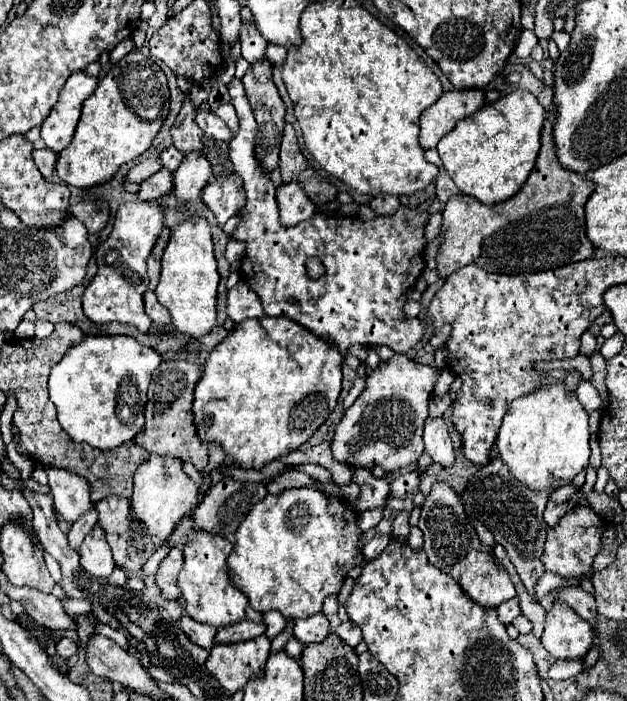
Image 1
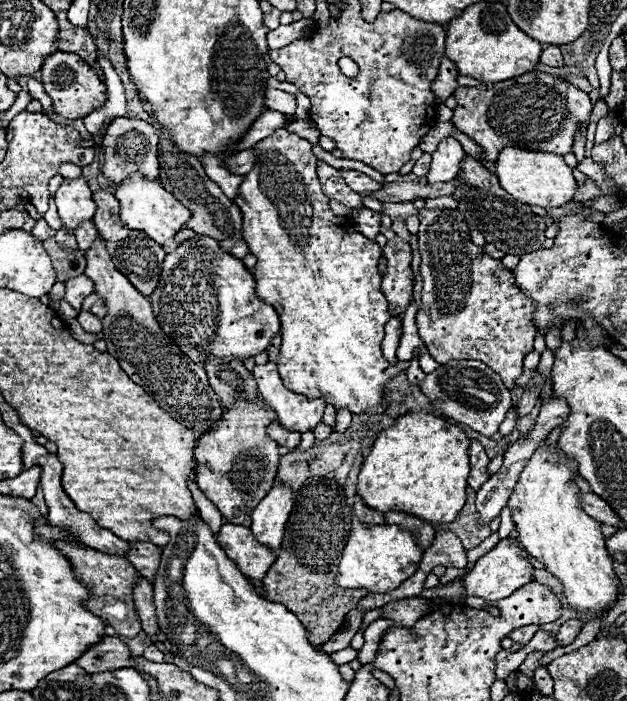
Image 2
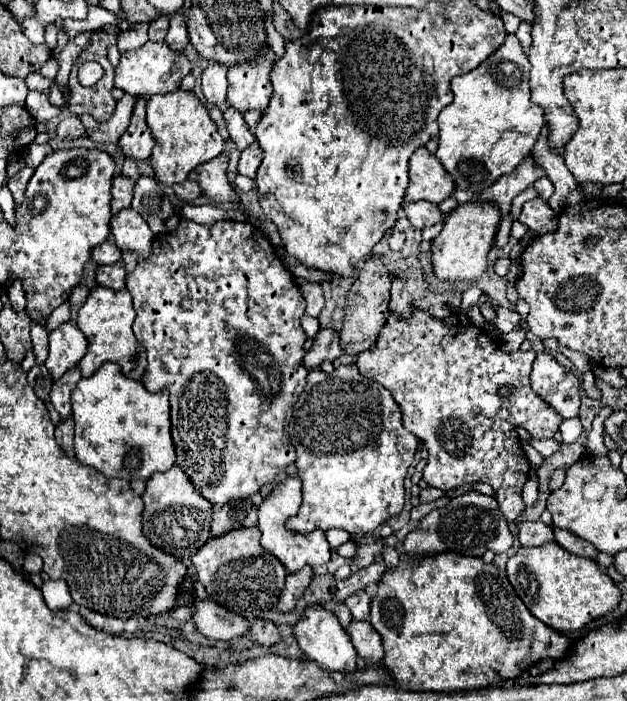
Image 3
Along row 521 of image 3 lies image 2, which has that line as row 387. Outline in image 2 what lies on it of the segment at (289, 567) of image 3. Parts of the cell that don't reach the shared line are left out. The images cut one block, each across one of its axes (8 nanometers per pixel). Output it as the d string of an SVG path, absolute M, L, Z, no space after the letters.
M268 362L266 366L256 366L252 374L258 382L260 396L276 412L278 424L282 428L304 434L320 424L326 402L322 402L320 398L308 400L306 396L284 388L276 364Z

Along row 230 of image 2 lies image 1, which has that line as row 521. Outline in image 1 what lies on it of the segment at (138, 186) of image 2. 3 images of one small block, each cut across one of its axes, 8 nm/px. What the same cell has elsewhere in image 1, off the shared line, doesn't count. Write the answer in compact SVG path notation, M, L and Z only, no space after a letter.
M150 454L150 458L138 466L134 474L132 510L134 518L146 524L148 532L154 536L156 546L160 546L172 534L180 518L188 514L196 502L198 502L198 484L182 470L182 460L174 456Z

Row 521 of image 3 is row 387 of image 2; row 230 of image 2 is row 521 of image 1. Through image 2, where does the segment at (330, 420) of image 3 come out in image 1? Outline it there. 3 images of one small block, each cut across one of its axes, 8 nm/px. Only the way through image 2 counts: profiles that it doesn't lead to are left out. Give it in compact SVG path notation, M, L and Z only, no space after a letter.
M314 486L286 490L280 496L268 494L250 510L234 536L234 550L228 558L228 570L234 584L246 592L254 610L278 610L284 618L292 620L322 612L324 598L336 594L342 588L348 570L364 562L360 546L362 530L356 524L356 510L348 502Z

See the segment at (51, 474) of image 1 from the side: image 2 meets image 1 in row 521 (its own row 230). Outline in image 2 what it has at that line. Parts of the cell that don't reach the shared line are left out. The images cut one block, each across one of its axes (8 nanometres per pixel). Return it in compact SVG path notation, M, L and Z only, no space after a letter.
M82 176L78 180L64 178L54 200L58 206L58 216L70 234L74 234L82 222L92 220L92 216L96 212L96 206L92 200L92 190Z

